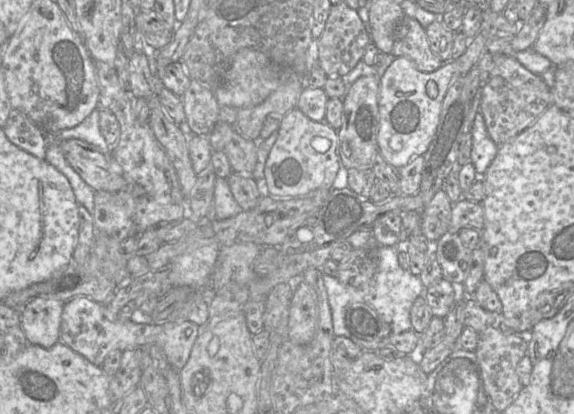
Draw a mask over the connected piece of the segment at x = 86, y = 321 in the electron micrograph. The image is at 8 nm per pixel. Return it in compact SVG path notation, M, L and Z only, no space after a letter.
M75 297L66 301L61 316L60 341L96 366L102 366L106 356L113 350L124 352L128 349L148 349L150 345L161 347L170 366L177 370L181 370L188 362L200 333L200 326L189 320L163 324L140 324L131 320L110 321L105 316L104 309L105 305L87 297Z

